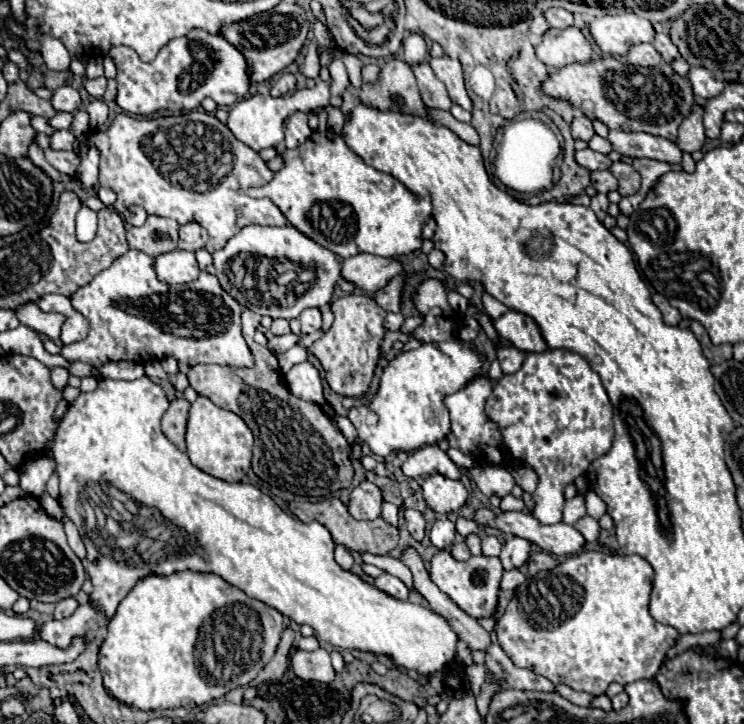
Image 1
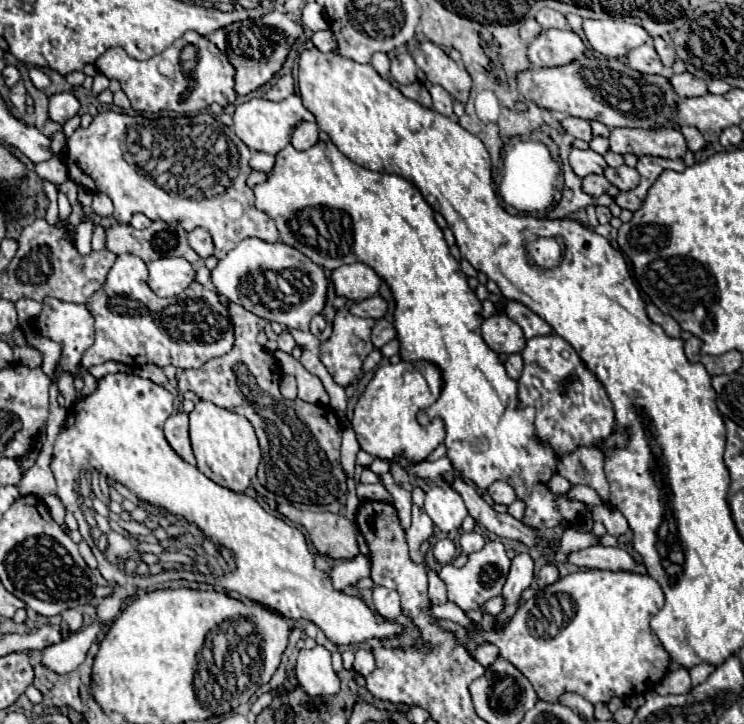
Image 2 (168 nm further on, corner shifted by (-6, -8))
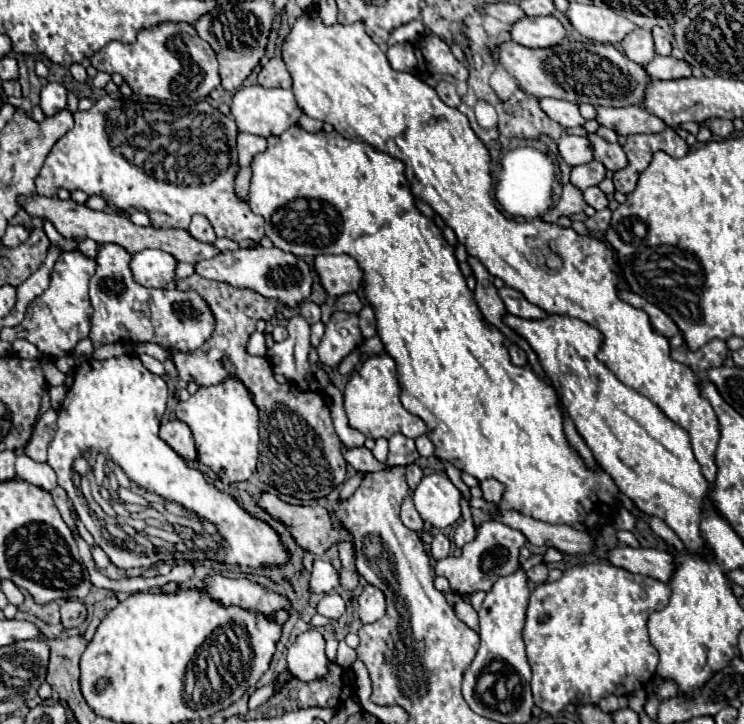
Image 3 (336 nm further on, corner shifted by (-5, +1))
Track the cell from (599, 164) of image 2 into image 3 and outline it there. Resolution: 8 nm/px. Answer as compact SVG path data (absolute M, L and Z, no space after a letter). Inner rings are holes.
M575 135L561 137L559 153L561 153L563 161L569 163L571 167L593 161L593 145L589 143L587 137L575 137Z

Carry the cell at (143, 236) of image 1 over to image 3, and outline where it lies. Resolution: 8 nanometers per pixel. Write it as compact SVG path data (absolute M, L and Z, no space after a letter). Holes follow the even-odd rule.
M39 195L19 197L19 203L33 217L49 219L55 225L55 229L67 239L85 239L85 237L89 237L89 239L97 241L99 245L115 243L115 245L125 247L131 255L137 253L137 251L143 251L143 249L161 249L161 251L167 251L167 253L175 255L177 261L199 263L199 261L211 259L213 255L219 253L213 245L207 245L207 243L201 243L201 241L193 239L185 229L175 229L175 227L157 229L153 225L139 227L125 213L119 213L119 211L93 211L93 209L89 209L85 205L77 205L71 199L61 201L61 199L47 199L47 197L39 197Z

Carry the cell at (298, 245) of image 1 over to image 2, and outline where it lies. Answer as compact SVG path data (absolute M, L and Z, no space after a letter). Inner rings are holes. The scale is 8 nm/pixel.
M246 238L242 240L234 250L230 250L226 254L226 258L222 258L218 262L218 266L210 272L210 280L214 284L214 288L218 290L220 296L226 296L228 300L240 304L242 308L250 310L256 316L262 316L266 320L274 320L282 326L288 328L298 328L298 330L308 330L308 324L312 320L312 316L320 314L326 302L326 276L322 272L322 268L318 268L312 260L306 260L306 256L302 256L302 252L298 252L296 248L290 248L282 242L274 242L274 244L266 244L264 240L258 238ZM258 272L278 272L278 274L288 274L290 284L294 284L294 294L286 296L286 308L280 308L278 304L272 310L254 310L254 274Z

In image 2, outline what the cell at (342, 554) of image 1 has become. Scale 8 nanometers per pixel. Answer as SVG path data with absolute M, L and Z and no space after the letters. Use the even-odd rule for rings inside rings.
M356 554L350 560L338 560L330 568L328 578L330 578L334 590L346 590L356 580L366 578L368 574L370 574L370 560L366 556L362 556L362 554Z

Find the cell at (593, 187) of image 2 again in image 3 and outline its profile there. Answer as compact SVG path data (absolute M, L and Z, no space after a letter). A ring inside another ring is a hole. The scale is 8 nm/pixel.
M591 161L591 163L585 163L585 165L577 165L571 171L571 183L581 191L585 191L587 187L599 185L603 177L605 177L605 167L601 163L597 163L597 161Z

